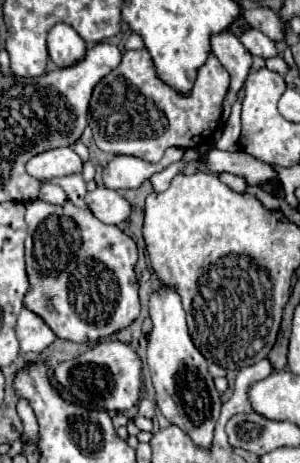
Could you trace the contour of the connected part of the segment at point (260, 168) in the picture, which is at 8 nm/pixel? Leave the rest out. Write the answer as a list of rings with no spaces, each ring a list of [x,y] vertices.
[[[210,148],[204,158],[204,166],[214,174],[232,172],[236,176],[244,176],[248,184],[264,184],[276,178],[276,172],[272,170],[270,164],[260,162],[242,150],[222,152],[218,148]]]

